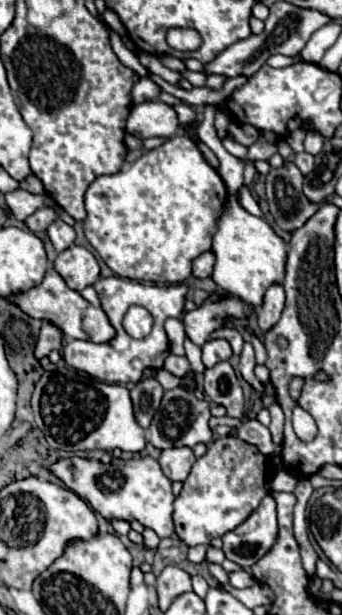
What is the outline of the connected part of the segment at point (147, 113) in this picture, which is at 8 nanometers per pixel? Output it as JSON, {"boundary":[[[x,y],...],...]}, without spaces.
{"boundary":[[[147,101],[131,107],[127,119],[127,133],[147,139],[147,137],[171,137],[177,129],[177,113],[173,107],[161,101]]]}

